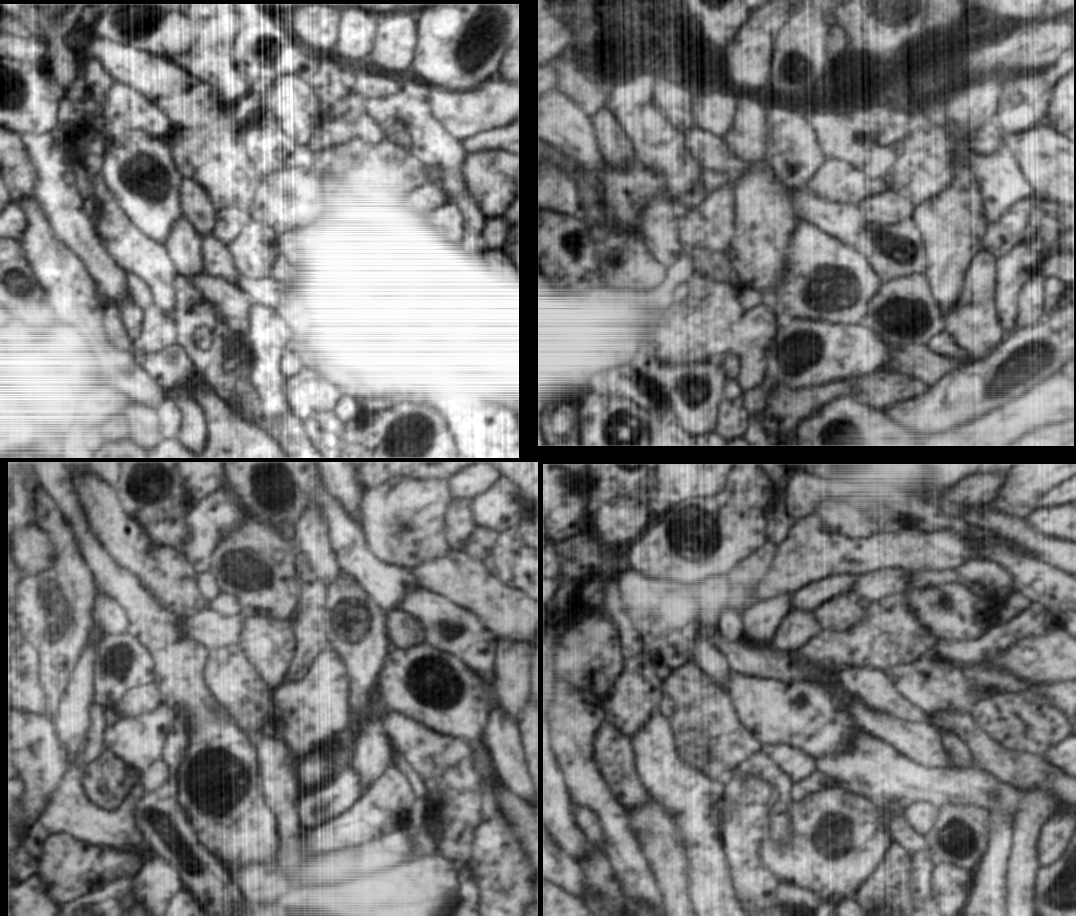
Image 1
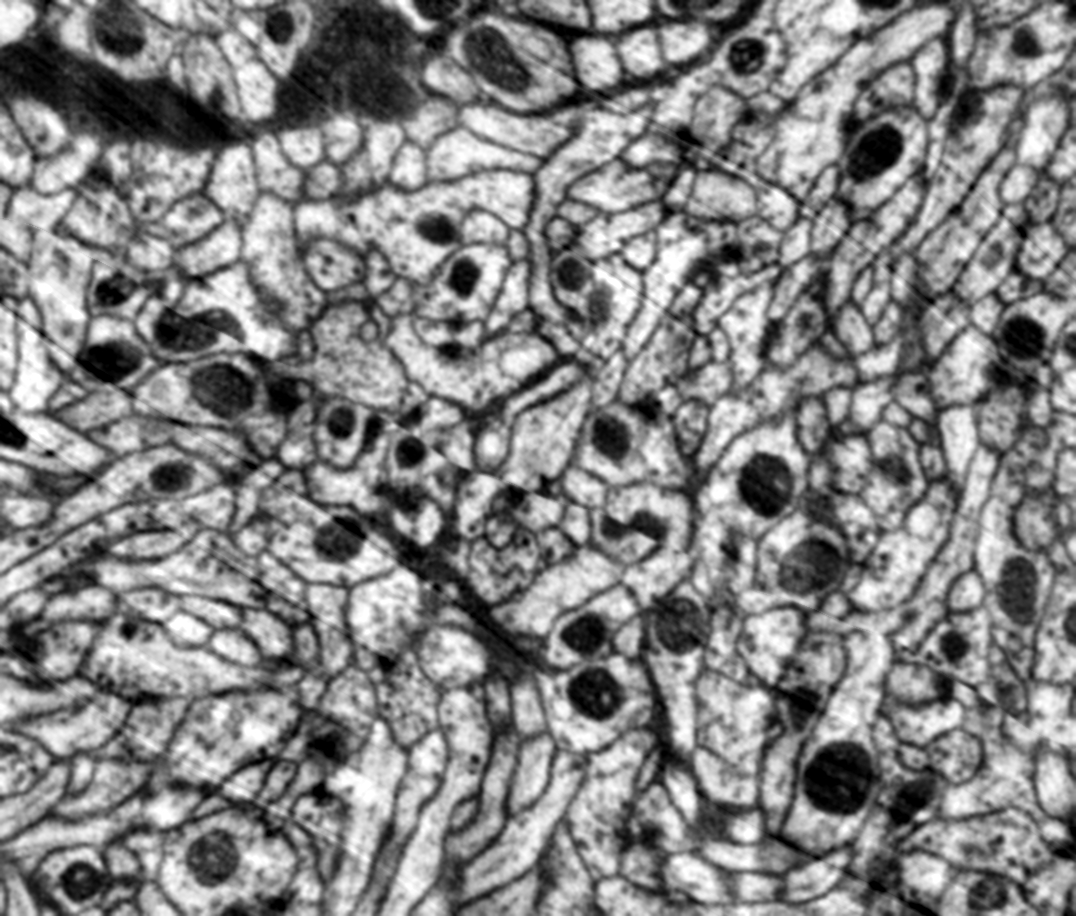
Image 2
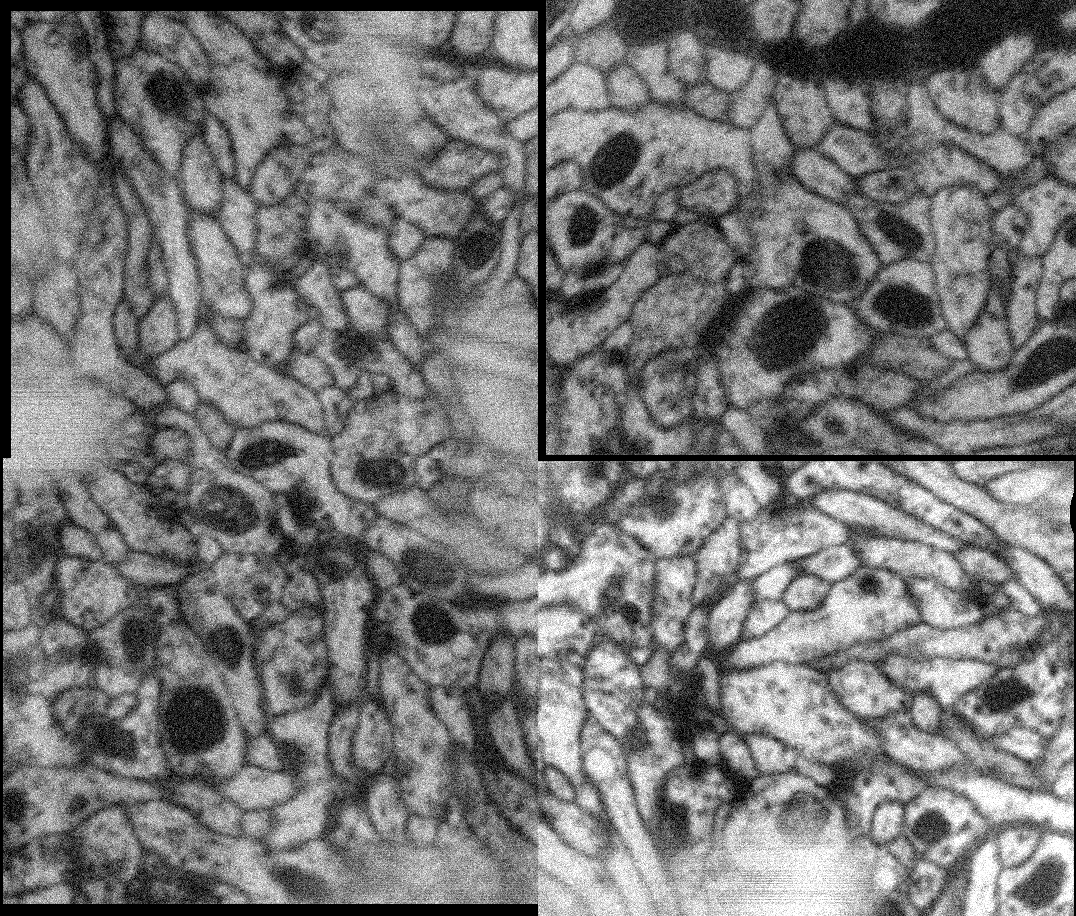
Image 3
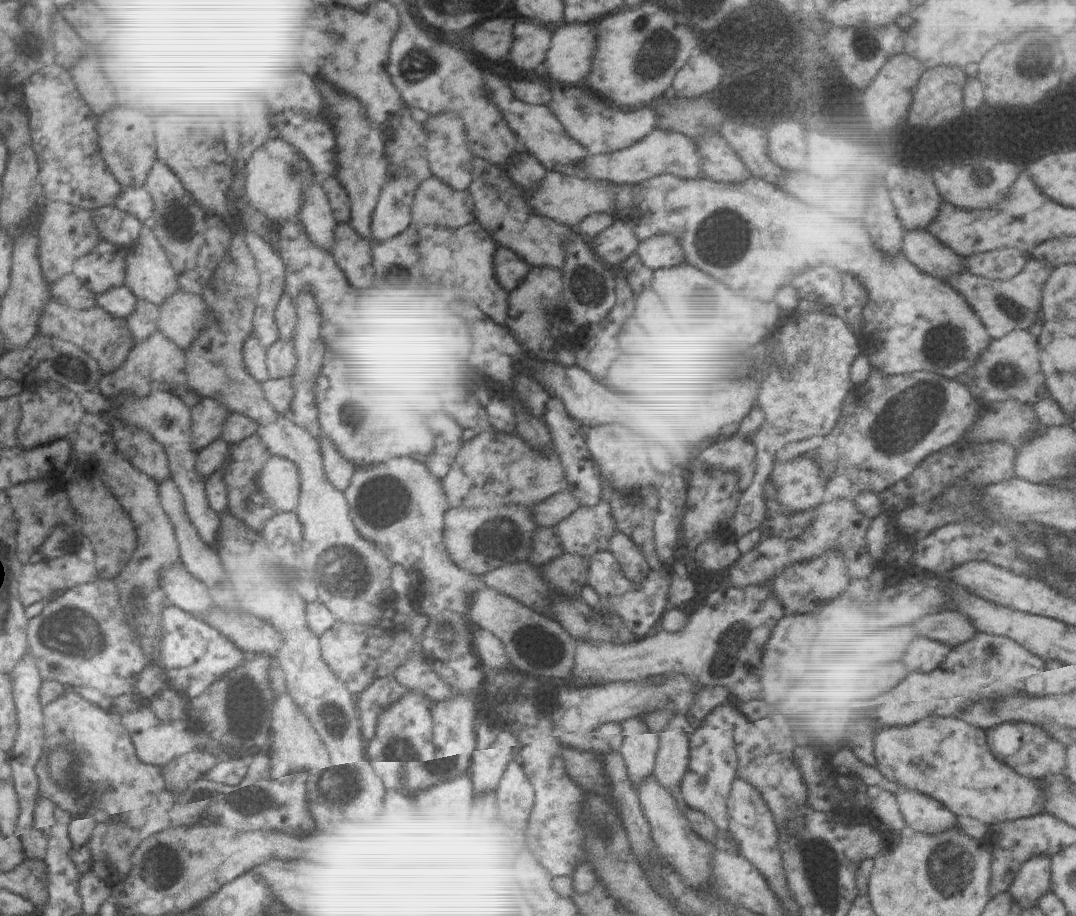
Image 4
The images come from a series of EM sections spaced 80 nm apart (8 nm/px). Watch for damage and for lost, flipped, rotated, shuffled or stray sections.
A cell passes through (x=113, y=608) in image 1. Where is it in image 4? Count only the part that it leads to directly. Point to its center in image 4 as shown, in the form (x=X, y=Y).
(x=182, y=589)

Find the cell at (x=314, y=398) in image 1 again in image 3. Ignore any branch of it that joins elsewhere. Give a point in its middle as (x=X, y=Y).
(x=315, y=374)

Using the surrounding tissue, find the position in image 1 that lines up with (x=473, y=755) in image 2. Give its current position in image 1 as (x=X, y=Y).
(x=571, y=756)

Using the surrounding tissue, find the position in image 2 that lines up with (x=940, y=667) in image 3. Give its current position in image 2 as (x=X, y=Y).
(x=61, y=720)

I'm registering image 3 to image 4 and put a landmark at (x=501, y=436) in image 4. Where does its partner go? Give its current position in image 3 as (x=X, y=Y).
(x=381, y=397)

